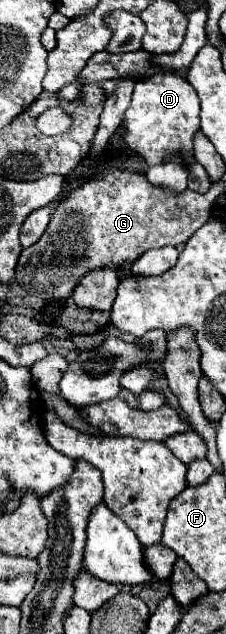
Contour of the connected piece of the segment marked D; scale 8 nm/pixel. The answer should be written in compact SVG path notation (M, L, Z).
M157 71L149 79L141 79L133 89L131 107L125 113L125 141L149 165L173 161L189 165L193 157L193 135L199 129L197 91L187 79L173 71Z

